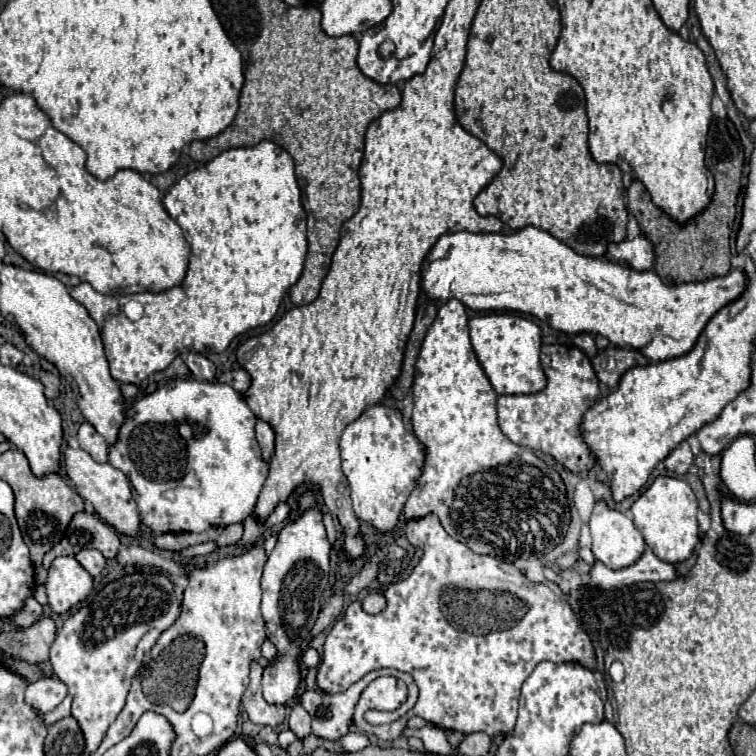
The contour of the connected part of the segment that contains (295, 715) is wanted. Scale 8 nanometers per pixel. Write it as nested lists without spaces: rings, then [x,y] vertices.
[[[294,704],[292,712],[290,712],[290,730],[298,736],[298,738],[306,738],[310,736],[310,714],[302,708],[302,704]]]

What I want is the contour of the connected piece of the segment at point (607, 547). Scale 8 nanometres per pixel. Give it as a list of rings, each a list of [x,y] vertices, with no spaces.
[[[598,502],[592,510],[590,534],[596,560],[612,570],[630,566],[646,548],[646,542],[630,516],[610,510],[604,502]]]

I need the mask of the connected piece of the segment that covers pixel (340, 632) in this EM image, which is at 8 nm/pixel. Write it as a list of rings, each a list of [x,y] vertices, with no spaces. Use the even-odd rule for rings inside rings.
[[[436,514],[410,520],[406,526],[406,538],[412,546],[422,548],[424,554],[420,562],[406,580],[392,582],[386,588],[384,612],[372,616],[362,610],[360,602],[352,602],[348,606],[324,642],[322,666],[318,670],[318,686],[328,694],[348,690],[350,684],[378,668],[396,668],[412,674],[420,690],[416,706],[392,724],[368,724],[368,734],[374,734],[380,740],[394,740],[400,736],[408,718],[420,716],[444,730],[458,730],[462,734],[486,732],[492,738],[498,734],[508,736],[516,724],[520,688],[536,664],[544,660],[556,664],[578,662],[584,668],[598,670],[590,636],[572,612],[568,600],[556,596],[548,586],[530,582],[508,562],[472,552],[466,544],[448,536]]]

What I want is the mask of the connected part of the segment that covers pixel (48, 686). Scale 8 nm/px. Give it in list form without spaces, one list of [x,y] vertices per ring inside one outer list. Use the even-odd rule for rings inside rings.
[[[40,678],[26,688],[26,704],[38,712],[54,710],[66,698],[66,686],[58,678]]]

